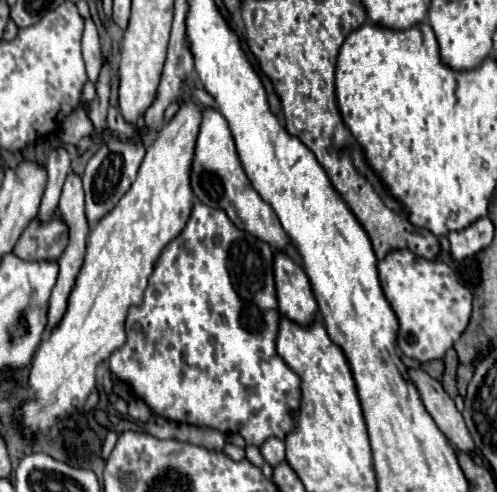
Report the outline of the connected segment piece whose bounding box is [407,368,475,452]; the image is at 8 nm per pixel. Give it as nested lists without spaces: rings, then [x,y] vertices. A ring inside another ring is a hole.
[[[407,368],[407,374],[411,376],[411,382],[417,386],[425,410],[431,414],[431,418],[435,420],[439,430],[447,436],[447,440],[455,448],[459,448],[463,452],[471,452],[475,448],[475,444],[471,440],[471,434],[467,432],[467,426],[463,422],[461,412],[455,408],[455,402],[443,390],[441,382],[433,380],[423,370]]]

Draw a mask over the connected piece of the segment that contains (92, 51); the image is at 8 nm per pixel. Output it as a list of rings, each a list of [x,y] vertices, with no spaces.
[[[85,20],[85,32],[83,32],[83,58],[87,66],[87,76],[91,82],[97,82],[99,70],[101,70],[101,40],[97,26],[93,20]]]

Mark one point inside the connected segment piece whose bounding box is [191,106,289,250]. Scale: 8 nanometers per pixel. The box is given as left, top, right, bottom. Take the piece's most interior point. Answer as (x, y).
(217, 179)

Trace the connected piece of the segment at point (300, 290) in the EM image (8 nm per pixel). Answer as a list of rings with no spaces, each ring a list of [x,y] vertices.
[[[275,252],[275,290],[283,316],[299,324],[315,320],[317,304],[307,274],[287,252]]]

